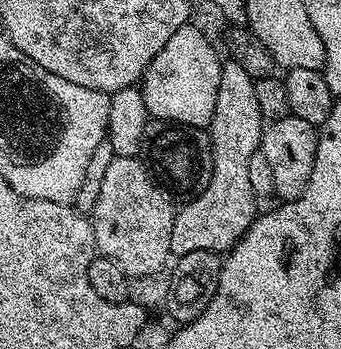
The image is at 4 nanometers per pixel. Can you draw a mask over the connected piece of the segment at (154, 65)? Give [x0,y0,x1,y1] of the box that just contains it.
[139,24,223,128]

